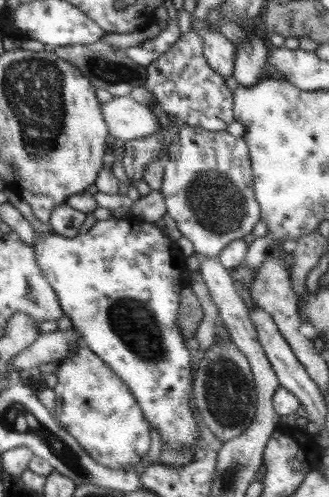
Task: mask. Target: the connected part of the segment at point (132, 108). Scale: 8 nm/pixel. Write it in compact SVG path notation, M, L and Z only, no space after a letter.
M129 95L114 96L101 104L102 117L112 137L133 140L152 135L161 130L151 108L136 102Z

